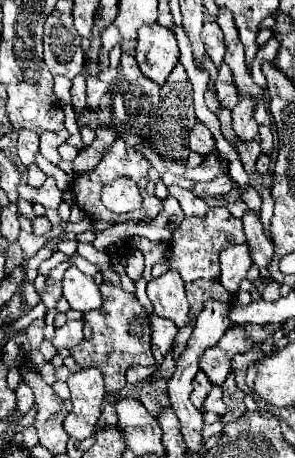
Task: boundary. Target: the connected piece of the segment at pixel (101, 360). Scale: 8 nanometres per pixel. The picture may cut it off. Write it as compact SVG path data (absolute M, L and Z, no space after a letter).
M106 282L100 286L100 294L104 298L102 308L84 314L84 320L88 320L92 326L92 338L80 342L70 352L82 368L96 366L102 370L106 392L118 392L126 386L126 370L130 366L154 366L154 356L150 352L150 324L136 296L126 294Z

